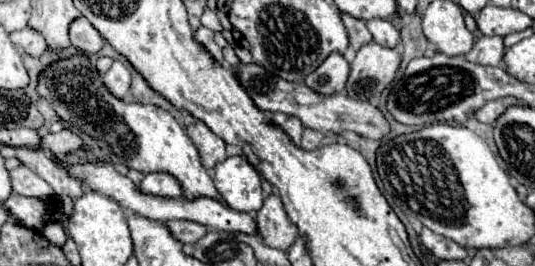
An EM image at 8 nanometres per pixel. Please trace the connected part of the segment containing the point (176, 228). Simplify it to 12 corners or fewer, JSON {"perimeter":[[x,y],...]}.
{"perimeter":[[167,221],[181,243],[195,243],[207,233],[193,221]]}

